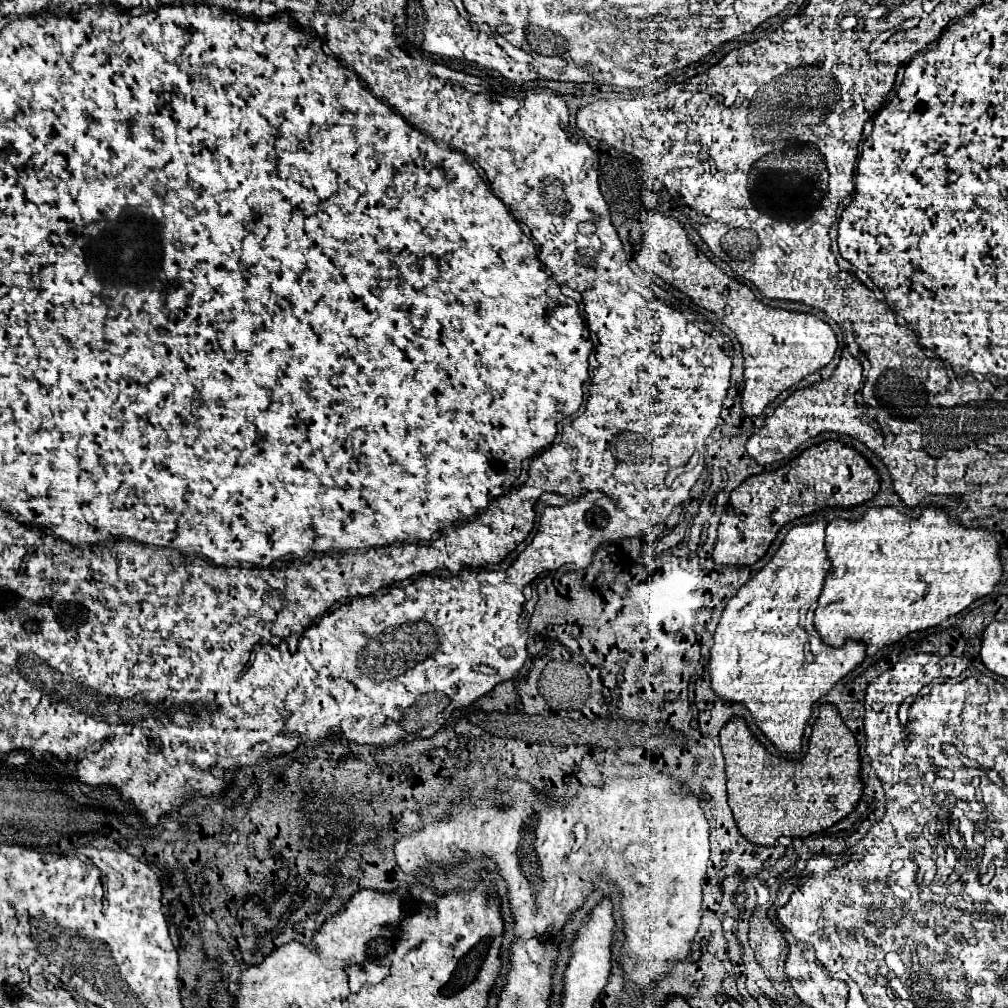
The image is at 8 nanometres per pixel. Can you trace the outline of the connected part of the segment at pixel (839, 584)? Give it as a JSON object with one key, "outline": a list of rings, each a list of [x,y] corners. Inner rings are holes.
{"outline":[[[892,506],[870,508],[858,522],[834,520],[826,528],[826,556],[832,562],[832,568],[818,598],[814,628],[830,646],[842,646],[846,640],[864,642],[866,658],[900,642],[912,632],[940,626],[946,618],[962,612],[974,600],[988,596],[1002,576],[998,542],[992,532],[984,528],[964,528],[952,522],[946,510],[934,506],[924,508],[916,520]]]}

